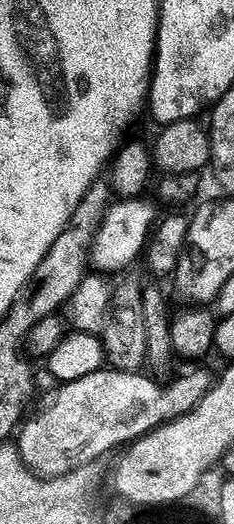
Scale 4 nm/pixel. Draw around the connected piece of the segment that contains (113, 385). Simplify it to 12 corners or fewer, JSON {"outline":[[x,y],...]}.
{"outline":[[103,367],[59,387],[16,433],[42,478],[190,412],[214,375],[159,385]]}

